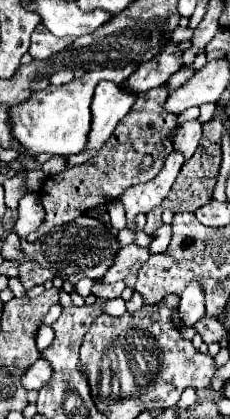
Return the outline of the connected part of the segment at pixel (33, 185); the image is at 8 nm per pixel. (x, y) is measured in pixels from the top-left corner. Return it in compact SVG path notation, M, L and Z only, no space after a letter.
M38 169L38 171L28 171L26 173L26 181L28 181L28 193L32 191L38 191L40 189L40 181L44 181L44 173Z

